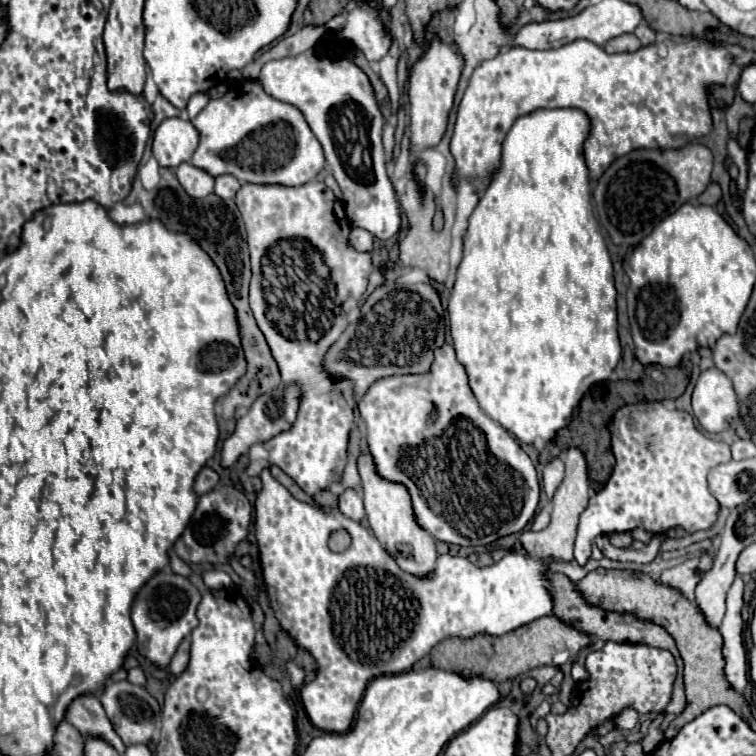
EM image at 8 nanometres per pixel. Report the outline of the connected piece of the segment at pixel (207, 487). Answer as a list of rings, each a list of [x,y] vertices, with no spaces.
[[[203,467],[203,469],[197,473],[197,477],[195,477],[193,491],[195,491],[197,495],[203,495],[203,493],[211,491],[211,489],[217,485],[217,481],[219,481],[219,475],[217,475],[213,469]]]

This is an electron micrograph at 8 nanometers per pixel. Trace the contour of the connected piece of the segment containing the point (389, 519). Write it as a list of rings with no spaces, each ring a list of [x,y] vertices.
[[[361,449],[361,455],[357,459],[357,469],[359,477],[363,483],[363,501],[365,501],[365,513],[371,531],[383,545],[383,549],[397,561],[397,565],[413,575],[425,575],[433,571],[437,549],[433,537],[417,523],[413,505],[411,505],[411,495],[403,483],[393,483],[383,479],[375,471],[375,461],[373,457]]]

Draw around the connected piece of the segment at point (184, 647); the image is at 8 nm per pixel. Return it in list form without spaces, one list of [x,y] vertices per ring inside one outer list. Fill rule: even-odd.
[[[185,637],[185,639],[181,641],[181,645],[177,647],[177,651],[175,651],[175,655],[173,655],[171,663],[169,663],[169,671],[171,671],[171,673],[179,675],[179,673],[183,673],[185,667],[189,665],[189,645],[191,645],[191,637]]]

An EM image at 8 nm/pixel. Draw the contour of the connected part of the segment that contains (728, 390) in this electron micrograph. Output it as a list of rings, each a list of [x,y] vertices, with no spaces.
[[[707,369],[699,375],[691,395],[693,415],[699,425],[709,433],[721,433],[731,427],[731,421],[739,413],[737,395],[725,373],[719,369]]]

